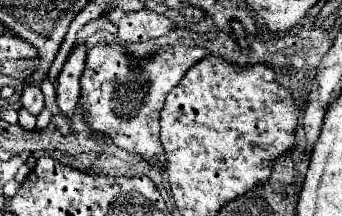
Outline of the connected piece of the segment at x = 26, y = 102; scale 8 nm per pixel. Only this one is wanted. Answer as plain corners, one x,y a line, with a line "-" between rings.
25,84
23,92
21,92
21,106
27,108
31,114
39,114
43,110
43,106
45,106
41,88
33,86
33,84

